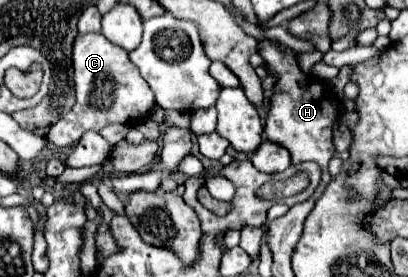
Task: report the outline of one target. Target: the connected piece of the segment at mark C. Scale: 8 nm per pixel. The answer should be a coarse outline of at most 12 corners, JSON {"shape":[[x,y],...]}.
{"shape":[[103,34],[75,38],[75,106],[47,140],[131,124],[155,106],[129,54]]}

